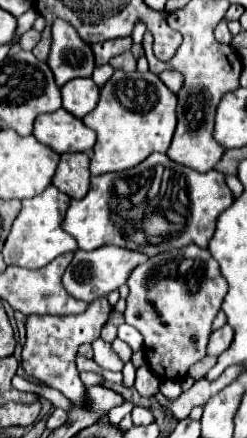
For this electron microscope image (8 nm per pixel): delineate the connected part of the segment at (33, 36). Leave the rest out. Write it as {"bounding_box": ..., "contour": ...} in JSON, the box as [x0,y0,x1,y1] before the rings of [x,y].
{"bounding_box":[19,31,39,51],"contour":[[[27,31],[27,33],[23,33],[21,35],[21,41],[19,41],[19,45],[21,45],[21,49],[23,51],[31,51],[35,45],[37,45],[37,41],[39,41],[39,31]]]}

